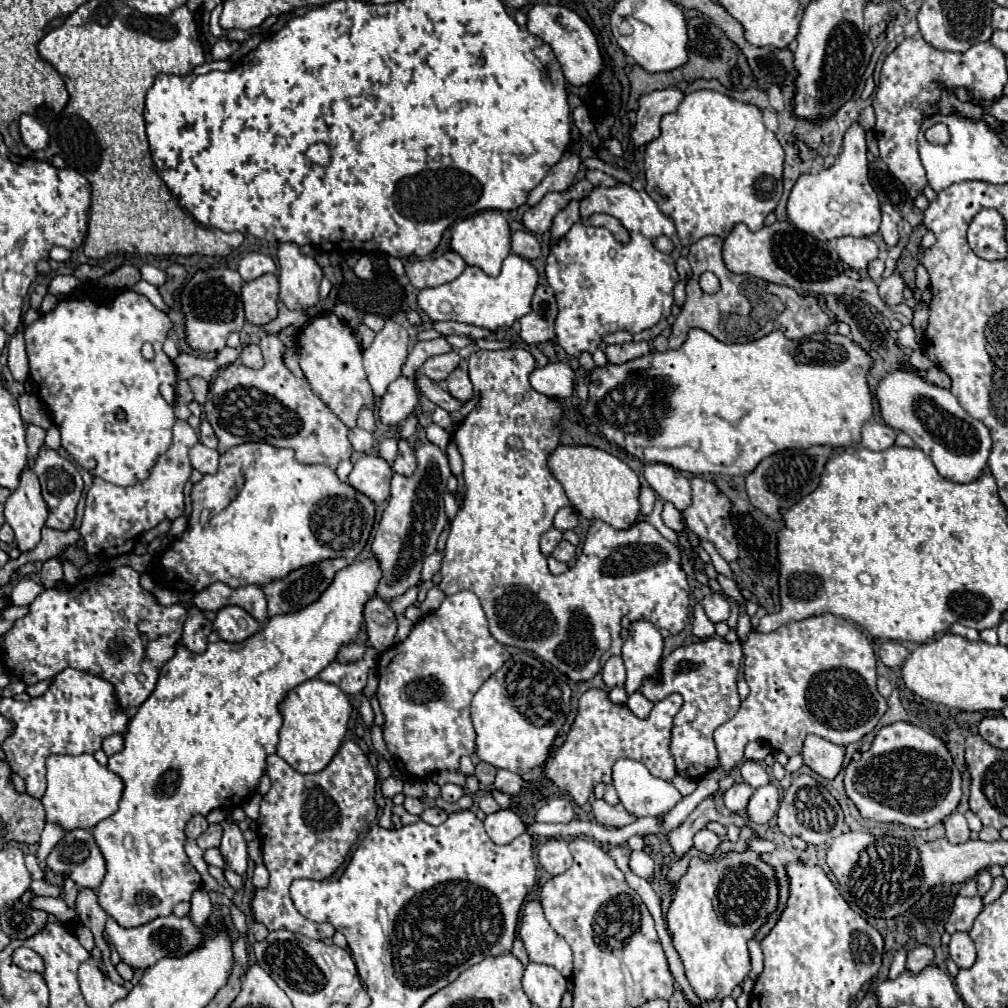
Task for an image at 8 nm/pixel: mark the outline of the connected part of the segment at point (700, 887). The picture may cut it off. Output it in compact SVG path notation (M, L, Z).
M746 847L744 851L728 851L722 853L718 859L704 861L700 857L692 857L684 877L678 883L674 893L672 905L666 915L668 929L672 933L674 947L684 963L686 977L694 989L694 993L702 1001L722 1001L732 993L736 985L750 973L750 955L748 955L748 941L754 939L758 929L768 921L768 917L778 907L778 881L776 871L772 865L760 859L760 853Z

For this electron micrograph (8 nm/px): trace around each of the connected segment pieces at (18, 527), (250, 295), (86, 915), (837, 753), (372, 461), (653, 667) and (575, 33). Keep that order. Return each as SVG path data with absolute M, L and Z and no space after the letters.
M30 469L22 473L20 487L8 497L4 517L16 533L20 553L32 551L40 543L40 529L48 519L48 507L42 499L40 483Z
M262 275L242 285L242 303L246 321L252 325L266 325L278 315L278 277Z
M80 889L78 897L76 897L76 915L80 917L80 921L90 927L90 931L94 933L94 939L96 939L96 947L102 949L102 959L104 959L104 965L108 969L108 977L114 981L114 983L120 983L124 985L124 979L118 975L116 967L110 963L110 949L104 941L104 923L108 919L106 911L100 907L98 899L96 899L96 893L92 889Z
M808 735L804 741L802 757L804 757L804 765L808 765L814 773L832 781L842 769L844 747L834 745L822 737Z
M364 455L354 463L348 483L368 495L376 505L390 497L392 467L378 455Z
M646 619L630 623L628 639L622 647L622 659L626 665L626 693L632 695L640 689L644 677L658 677L662 659L662 635Z
M534 5L528 13L528 31L548 43L564 71L564 77L570 85L582 87L590 85L598 79L604 69L604 59L598 47L598 39L594 31L568 7L560 5Z

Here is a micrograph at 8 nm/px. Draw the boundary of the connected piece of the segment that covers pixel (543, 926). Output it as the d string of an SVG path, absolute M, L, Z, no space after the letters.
M538 901L524 903L520 937L526 945L530 961L552 965L564 977L572 975L572 951L568 943L560 935L556 935L556 931L550 927Z

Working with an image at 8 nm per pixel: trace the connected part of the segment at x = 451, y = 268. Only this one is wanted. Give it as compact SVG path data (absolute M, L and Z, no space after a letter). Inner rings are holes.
M446 251L444 255L434 259L406 261L404 269L416 289L426 289L454 281L466 269L466 263L458 253Z

